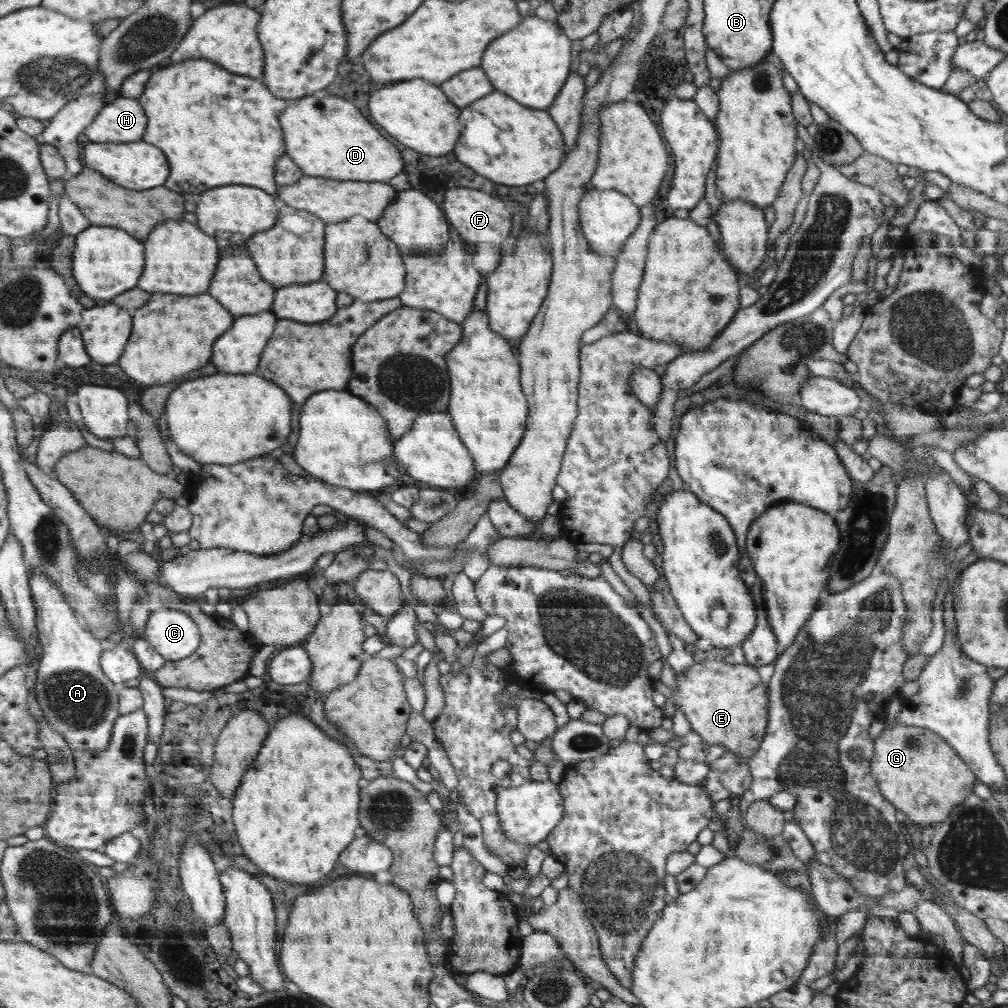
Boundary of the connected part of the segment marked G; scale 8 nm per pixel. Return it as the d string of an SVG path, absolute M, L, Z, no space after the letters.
M892 724L875 739L871 776L878 782L883 797L890 800L907 818L924 826L943 823L958 805L972 795L977 780L962 757L929 728Z

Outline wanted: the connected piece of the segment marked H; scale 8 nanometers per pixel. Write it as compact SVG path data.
M120 96L98 115L85 134L94 143L142 141L149 127L147 109L140 99Z

